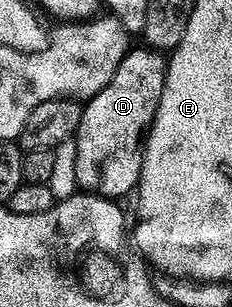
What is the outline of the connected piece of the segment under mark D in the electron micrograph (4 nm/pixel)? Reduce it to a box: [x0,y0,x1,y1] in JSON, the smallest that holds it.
[74,47,168,199]

